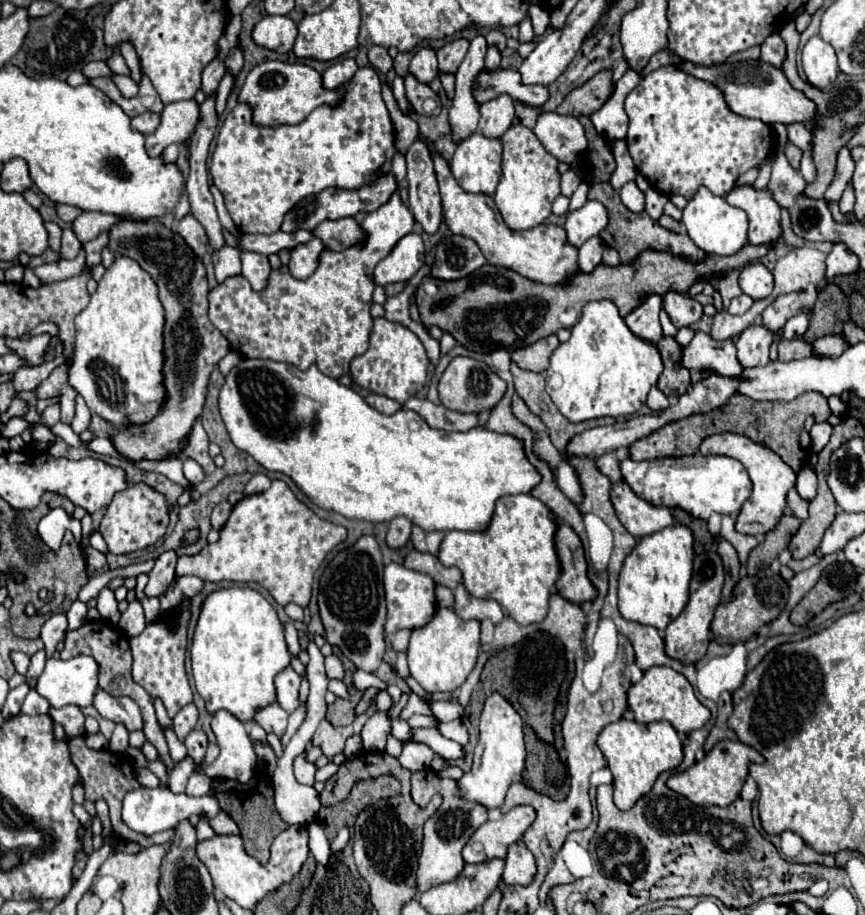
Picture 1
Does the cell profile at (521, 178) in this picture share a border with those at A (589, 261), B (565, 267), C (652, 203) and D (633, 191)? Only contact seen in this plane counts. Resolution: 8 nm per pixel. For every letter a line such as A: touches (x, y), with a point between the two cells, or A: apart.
A: apart
B: touches (506, 224)
C: apart
D: apart

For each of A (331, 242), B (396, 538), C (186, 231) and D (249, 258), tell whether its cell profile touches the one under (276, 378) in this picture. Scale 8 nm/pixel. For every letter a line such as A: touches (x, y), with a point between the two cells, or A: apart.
A: apart
B: touches (404, 516)
C: apart
D: apart

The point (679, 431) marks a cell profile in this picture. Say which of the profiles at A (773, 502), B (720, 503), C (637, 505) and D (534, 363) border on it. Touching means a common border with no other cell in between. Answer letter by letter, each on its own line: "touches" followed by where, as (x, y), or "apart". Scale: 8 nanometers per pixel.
A: touches (754, 442)
B: touches (662, 457)
C: apart
D: apart

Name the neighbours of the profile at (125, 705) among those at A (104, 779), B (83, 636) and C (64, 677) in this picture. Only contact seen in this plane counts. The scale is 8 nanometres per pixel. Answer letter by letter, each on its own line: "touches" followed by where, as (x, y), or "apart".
A: apart
B: touches (126, 696)
C: touches (93, 694)

